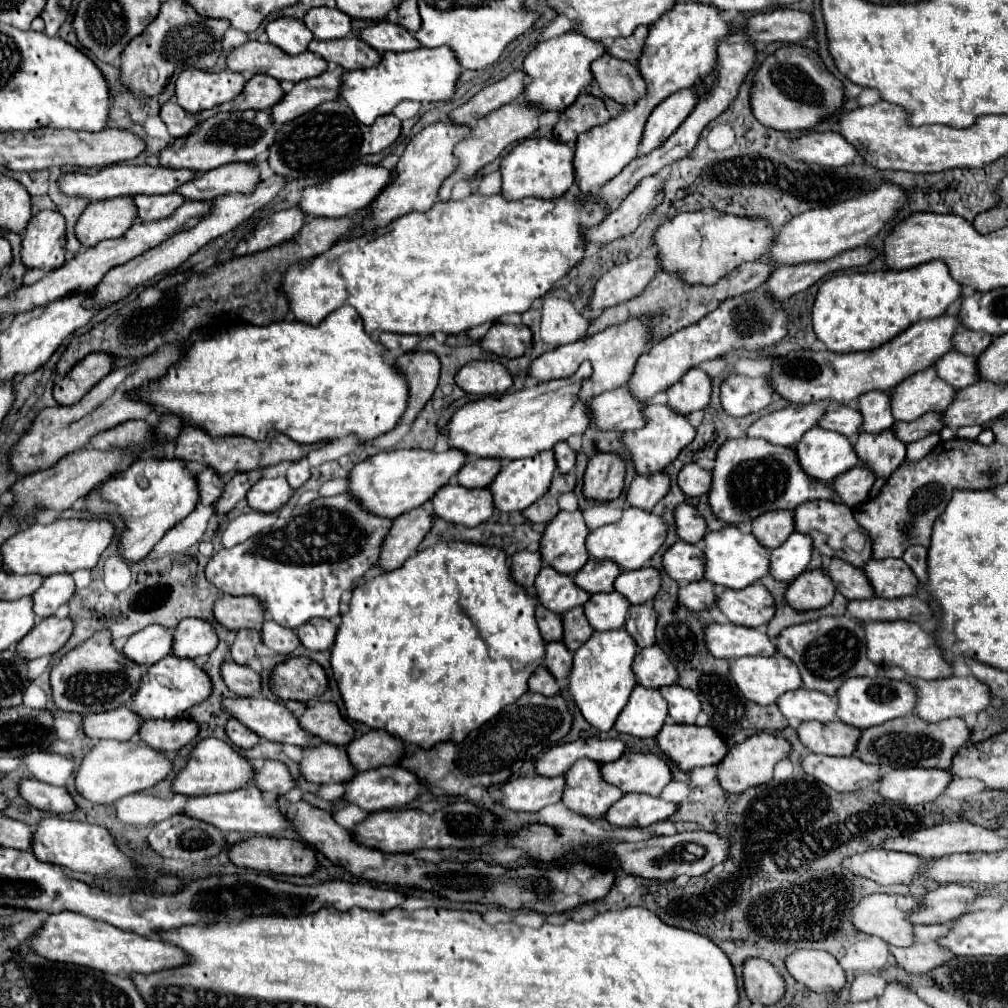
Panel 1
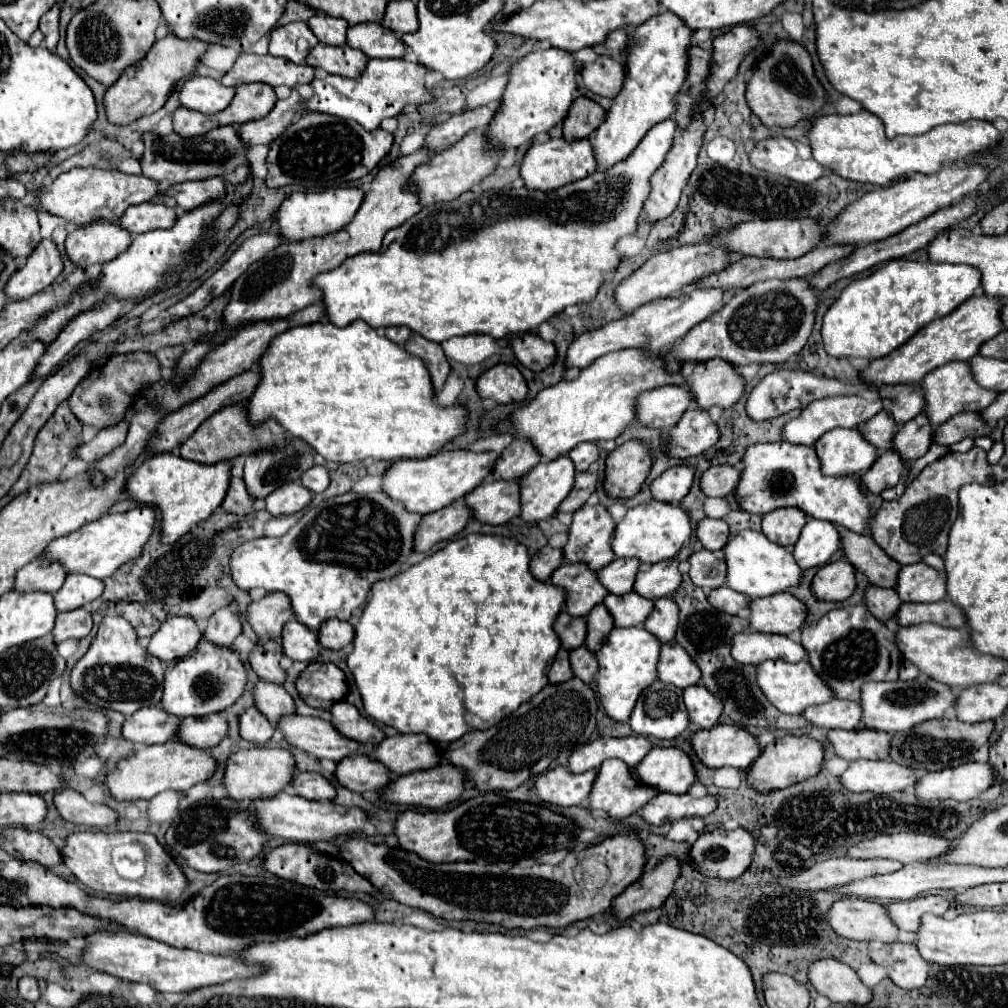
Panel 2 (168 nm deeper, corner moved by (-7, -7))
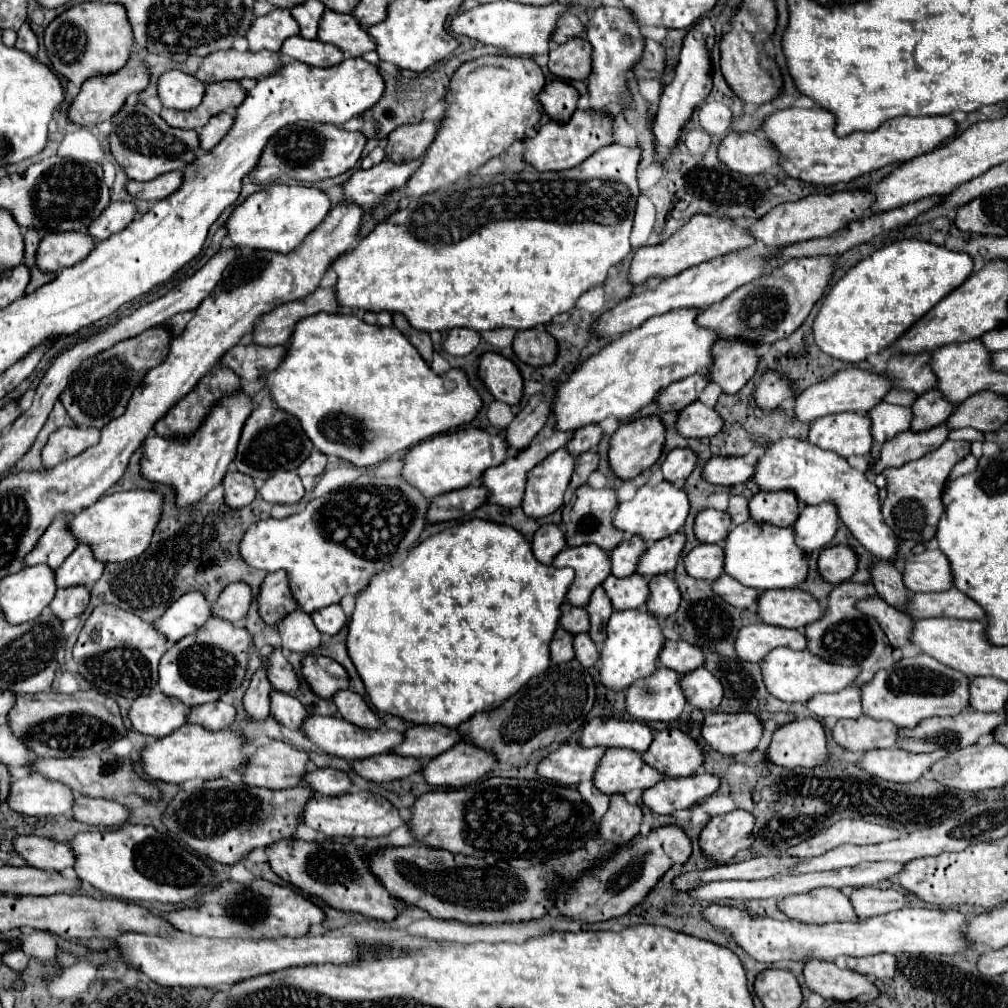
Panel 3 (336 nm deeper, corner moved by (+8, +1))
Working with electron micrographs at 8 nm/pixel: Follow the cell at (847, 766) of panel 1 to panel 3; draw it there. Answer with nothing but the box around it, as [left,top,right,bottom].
[857,749,945,783]

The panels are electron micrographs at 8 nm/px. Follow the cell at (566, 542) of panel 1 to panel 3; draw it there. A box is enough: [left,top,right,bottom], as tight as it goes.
[563,485,623,551]

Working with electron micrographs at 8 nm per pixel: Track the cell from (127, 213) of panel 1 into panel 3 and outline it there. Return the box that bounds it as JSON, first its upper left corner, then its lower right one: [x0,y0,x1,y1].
[37,231,95,271]

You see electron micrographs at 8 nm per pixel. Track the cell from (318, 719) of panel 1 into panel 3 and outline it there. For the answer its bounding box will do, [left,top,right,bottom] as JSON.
[333,689,381,729]

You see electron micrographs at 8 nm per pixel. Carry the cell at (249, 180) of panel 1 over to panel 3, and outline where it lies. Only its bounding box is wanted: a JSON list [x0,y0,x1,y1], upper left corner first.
[127,171,183,201]

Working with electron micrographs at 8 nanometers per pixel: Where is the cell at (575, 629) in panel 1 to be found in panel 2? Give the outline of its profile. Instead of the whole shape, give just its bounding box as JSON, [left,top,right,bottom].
[586,603,614,651]

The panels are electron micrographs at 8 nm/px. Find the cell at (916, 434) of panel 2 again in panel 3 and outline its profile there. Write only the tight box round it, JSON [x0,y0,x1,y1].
[911,389,955,431]

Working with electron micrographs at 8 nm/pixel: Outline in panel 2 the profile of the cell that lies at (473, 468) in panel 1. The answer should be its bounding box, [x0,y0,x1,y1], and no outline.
[494,439,542,479]

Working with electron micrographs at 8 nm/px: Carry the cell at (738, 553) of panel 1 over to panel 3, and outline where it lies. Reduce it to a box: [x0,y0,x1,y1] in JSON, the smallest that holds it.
[725,519,807,591]

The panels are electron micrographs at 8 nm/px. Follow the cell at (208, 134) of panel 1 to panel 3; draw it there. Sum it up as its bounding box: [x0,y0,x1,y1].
[109,103,199,181]

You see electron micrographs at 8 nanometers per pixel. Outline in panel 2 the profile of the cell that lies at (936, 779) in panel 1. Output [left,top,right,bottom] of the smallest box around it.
[916,761,998,801]

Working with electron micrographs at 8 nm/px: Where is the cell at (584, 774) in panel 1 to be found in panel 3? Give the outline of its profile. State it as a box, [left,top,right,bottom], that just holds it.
[593,749,663,795]

